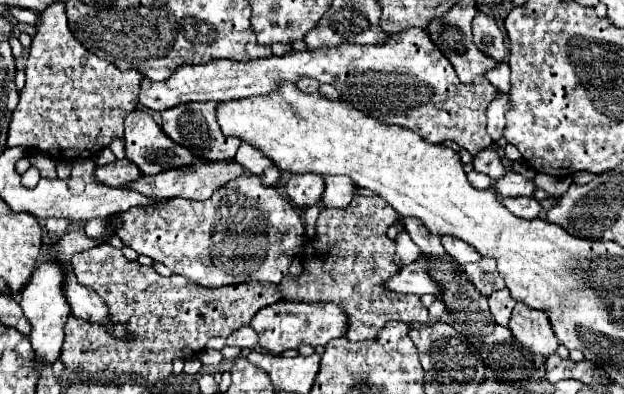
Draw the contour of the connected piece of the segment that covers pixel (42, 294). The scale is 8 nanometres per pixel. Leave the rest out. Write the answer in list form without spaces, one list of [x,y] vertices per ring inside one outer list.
[[[43,262],[31,276],[27,288],[23,288],[21,292],[21,308],[25,318],[31,324],[31,332],[29,332],[29,342],[35,350],[35,372],[37,376],[41,376],[43,368],[53,366],[53,362],[59,358],[61,354],[61,344],[63,344],[63,324],[67,320],[67,316],[71,314],[69,304],[63,296],[63,270],[59,268],[59,264],[55,262]]]

